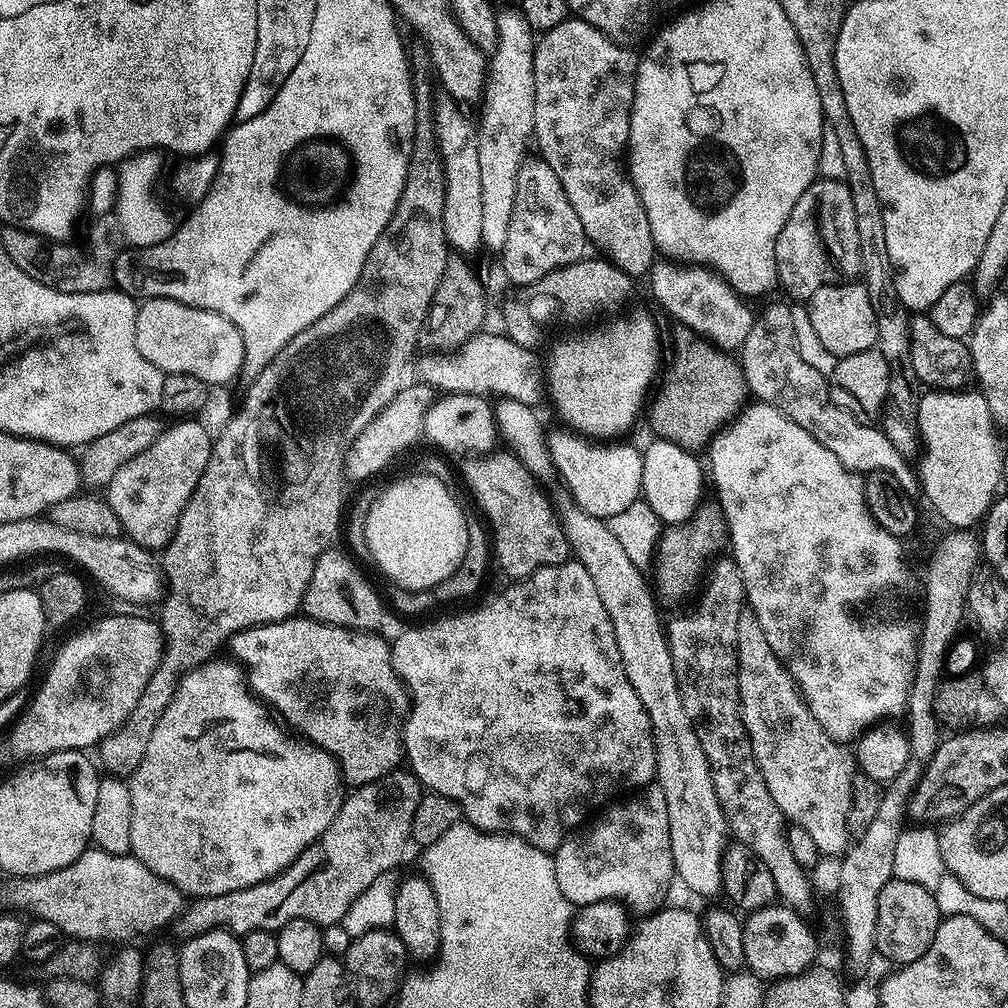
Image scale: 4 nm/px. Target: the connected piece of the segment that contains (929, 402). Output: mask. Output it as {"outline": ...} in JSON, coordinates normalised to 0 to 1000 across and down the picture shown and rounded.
{"outline":[[[921,387],[910,396],[909,402],[915,438],[911,461],[915,491],[926,499],[928,511],[934,512],[941,525],[961,525],[980,511],[980,503],[994,475],[994,441],[988,438],[990,425],[984,418],[982,406],[971,387]]]}

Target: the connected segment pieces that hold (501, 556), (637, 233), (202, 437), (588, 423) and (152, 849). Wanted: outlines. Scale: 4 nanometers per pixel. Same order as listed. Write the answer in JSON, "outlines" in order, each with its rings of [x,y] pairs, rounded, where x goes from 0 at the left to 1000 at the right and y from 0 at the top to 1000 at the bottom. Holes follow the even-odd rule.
{"outlines":[[[[488,446],[473,451],[471,455],[468,464],[461,466],[460,476],[472,491],[477,504],[475,507],[482,516],[484,511],[486,532],[490,537],[490,556],[496,559],[502,570],[508,571],[504,573],[527,571],[536,563],[564,555],[563,535],[554,515],[553,505],[540,490],[536,477],[528,473],[514,453],[503,446]]],[[[574,18],[559,20],[550,30],[539,33],[532,40],[530,50],[530,105],[552,105],[552,121],[567,121],[569,147],[581,147],[581,200],[569,198],[569,212],[577,220],[577,228],[583,234],[584,243],[596,246],[622,274],[642,275],[647,263],[652,261],[651,241],[645,232],[645,220],[641,208],[633,196],[621,170],[621,152],[625,133],[625,113],[631,88],[631,64],[633,56],[626,47],[611,44],[600,32],[585,26]],[[565,83],[571,83],[565,95]]],[[[183,415],[172,425],[164,424],[156,435],[145,446],[141,446],[129,458],[125,458],[113,470],[105,485],[107,501],[117,510],[122,531],[132,536],[140,544],[148,546],[162,546],[167,543],[171,531],[175,525],[177,514],[181,506],[188,498],[192,486],[196,482],[196,474],[200,474],[200,466],[204,466],[204,458],[210,449],[211,434],[206,433],[204,426],[198,422],[199,418],[194,415]]],[[[607,317],[600,325],[560,333],[545,347],[544,357],[542,353],[542,393],[548,396],[560,420],[557,422],[588,438],[603,438],[618,434],[615,433],[618,429],[630,423],[652,380],[654,365],[655,329],[650,319]]],[[[211,653],[205,658],[197,659],[180,671],[171,695],[165,700],[161,712],[155,714],[153,724],[149,728],[149,736],[145,740],[145,748],[141,748],[141,756],[137,756],[137,764],[133,764],[133,768],[126,775],[129,784],[130,848],[135,849],[146,861],[153,863],[157,871],[169,875],[187,891],[224,887],[237,881],[247,881],[264,875],[278,865],[283,865],[318,829],[323,819],[331,815],[331,808],[335,808],[343,789],[343,779],[333,753],[321,742],[308,738],[287,725],[271,709],[267,699],[252,689],[239,660],[229,654],[226,654],[227,656],[218,654]]]]}

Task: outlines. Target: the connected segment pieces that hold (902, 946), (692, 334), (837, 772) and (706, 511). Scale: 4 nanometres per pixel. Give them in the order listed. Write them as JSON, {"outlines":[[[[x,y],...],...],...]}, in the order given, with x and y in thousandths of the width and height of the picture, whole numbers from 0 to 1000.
{"outlines":[[[[890,873],[879,875],[871,890],[871,911],[869,925],[869,941],[873,948],[877,947],[885,958],[911,954],[919,942],[923,942],[923,935],[927,935],[927,927],[935,912],[933,897],[929,894],[930,886],[910,875]]],[[[678,323],[670,326],[667,337],[671,346],[667,353],[667,370],[658,377],[645,401],[647,425],[661,438],[669,438],[690,450],[701,445],[711,429],[717,429],[744,397],[744,390],[733,360],[717,345],[703,341],[688,327]]],[[[739,601],[732,609],[732,677],[734,678],[734,707],[738,713],[738,722],[746,737],[746,747],[750,759],[754,761],[756,772],[760,776],[760,784],[764,784],[764,792],[772,796],[772,804],[776,804],[779,814],[783,818],[791,817],[801,823],[812,838],[814,850],[836,850],[843,840],[841,828],[841,809],[843,808],[843,792],[845,791],[845,773],[851,768],[850,754],[844,745],[841,746],[836,737],[827,733],[808,712],[808,708],[799,698],[794,685],[786,676],[786,670],[780,666],[778,659],[764,645],[764,637],[760,637],[760,628],[752,617],[752,609]]],[[[710,498],[695,499],[683,516],[677,517],[675,520],[662,521],[656,527],[655,535],[651,537],[650,590],[658,598],[660,595],[663,599],[675,599],[678,595],[685,594],[687,590],[689,592],[695,586],[696,580],[703,570],[704,561],[717,549],[714,548],[717,544],[719,547],[722,539],[722,519],[718,517],[717,507]]]]}

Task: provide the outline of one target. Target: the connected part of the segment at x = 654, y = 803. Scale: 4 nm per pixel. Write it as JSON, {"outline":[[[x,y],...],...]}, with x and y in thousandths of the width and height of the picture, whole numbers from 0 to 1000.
{"outline":[[[648,776],[608,797],[599,808],[584,825],[564,828],[552,842],[552,870],[554,879],[558,879],[558,887],[568,899],[610,893],[628,906],[652,904],[662,894],[659,892],[663,889],[663,880],[667,873],[669,877],[671,869],[665,843],[661,788],[657,788],[654,778]]]}

